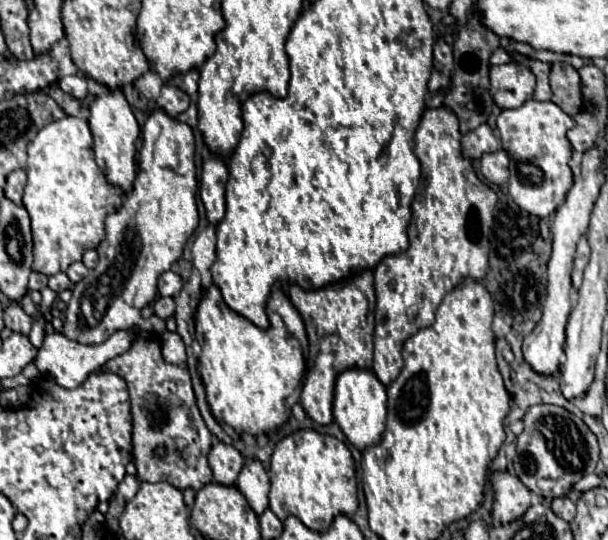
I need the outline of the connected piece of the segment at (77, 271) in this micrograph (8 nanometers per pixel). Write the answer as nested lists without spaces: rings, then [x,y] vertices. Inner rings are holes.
[[[78,261],[78,263],[72,263],[72,265],[68,267],[68,271],[66,271],[66,273],[68,273],[68,277],[70,277],[70,281],[72,281],[72,283],[78,283],[82,277],[86,277],[88,269],[84,267],[84,263],[80,263],[80,261]]]

